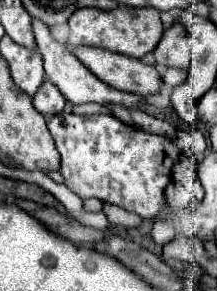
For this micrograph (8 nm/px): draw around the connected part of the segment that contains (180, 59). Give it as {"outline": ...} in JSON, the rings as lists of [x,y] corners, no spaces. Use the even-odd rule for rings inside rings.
{"outline":[[[176,23],[164,31],[158,47],[154,49],[156,67],[190,67],[190,33],[184,23]]]}

